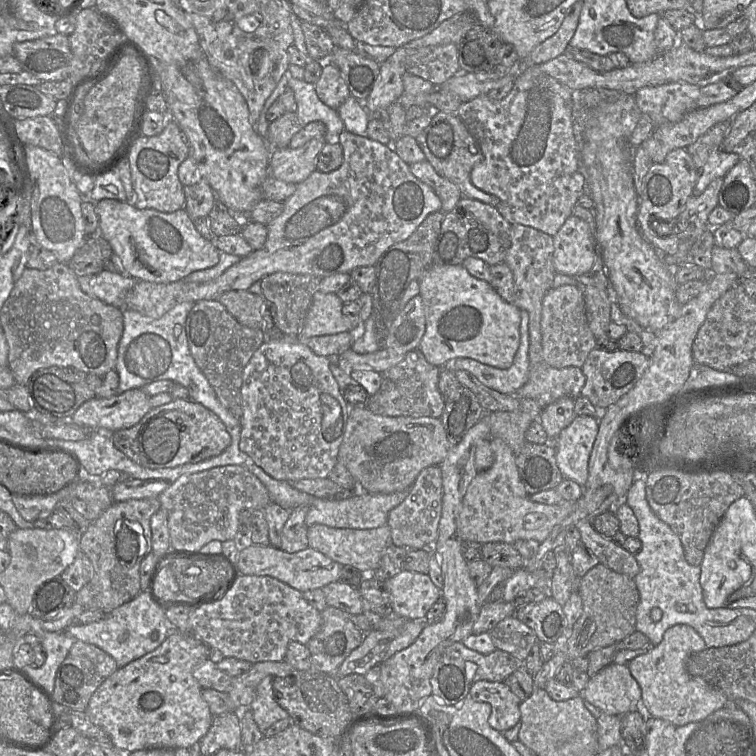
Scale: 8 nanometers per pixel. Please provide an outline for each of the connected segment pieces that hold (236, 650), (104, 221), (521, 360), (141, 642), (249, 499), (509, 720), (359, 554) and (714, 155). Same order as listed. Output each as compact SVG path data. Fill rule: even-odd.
M240 575L223 599L190 609L189 615L189 630L211 650L220 651L223 657L234 657L253 664L283 661L289 643L297 641L306 645L320 624L320 612L303 598L300 591L270 576Z
M102 199L95 204L95 210L99 217L98 234L110 243L123 274L135 280L176 282L219 263L221 252L215 246L215 241L205 239L196 230L194 221L184 209L165 213L154 209L137 209L126 201Z
M520 310L520 345L514 357L513 364L508 369L499 369L482 364L471 358L454 358L445 367L453 371L465 370L473 374L482 384L502 394L514 394L529 380L530 335L529 314Z
M141 591L133 600L108 613L106 618L88 624L71 625L63 632L99 647L114 658L120 668L155 650L176 632L176 628L168 620L166 608L150 592Z
M227 465L185 474L158 497L166 510L171 548L200 550L207 543L234 540L239 535L239 517L244 510L263 510L271 499L263 483L246 466Z
M477 681L471 686L469 697L491 706L489 725L501 733L521 720L521 701L505 682Z
M314 524L307 529L309 546L342 566L352 566L370 574L379 566L382 554L390 544L390 528L384 525L372 529L336 528Z
M730 121L719 122L686 148L697 170L694 195L700 195L714 179L724 178L739 162L740 157L736 153L725 152L721 148L729 128Z

